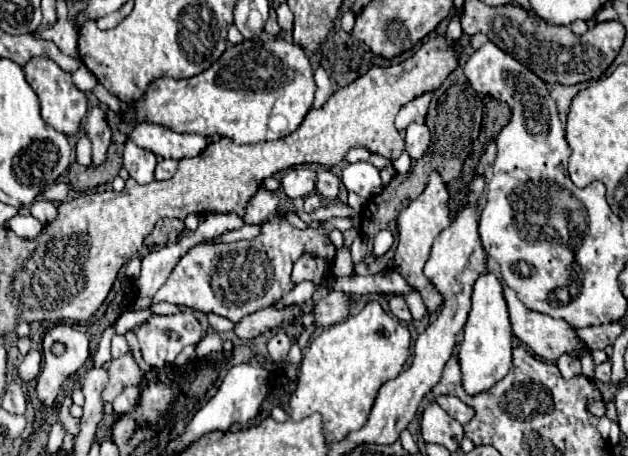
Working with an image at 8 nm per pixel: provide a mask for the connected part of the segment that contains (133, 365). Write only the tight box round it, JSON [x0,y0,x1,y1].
[102,350,142,402]

